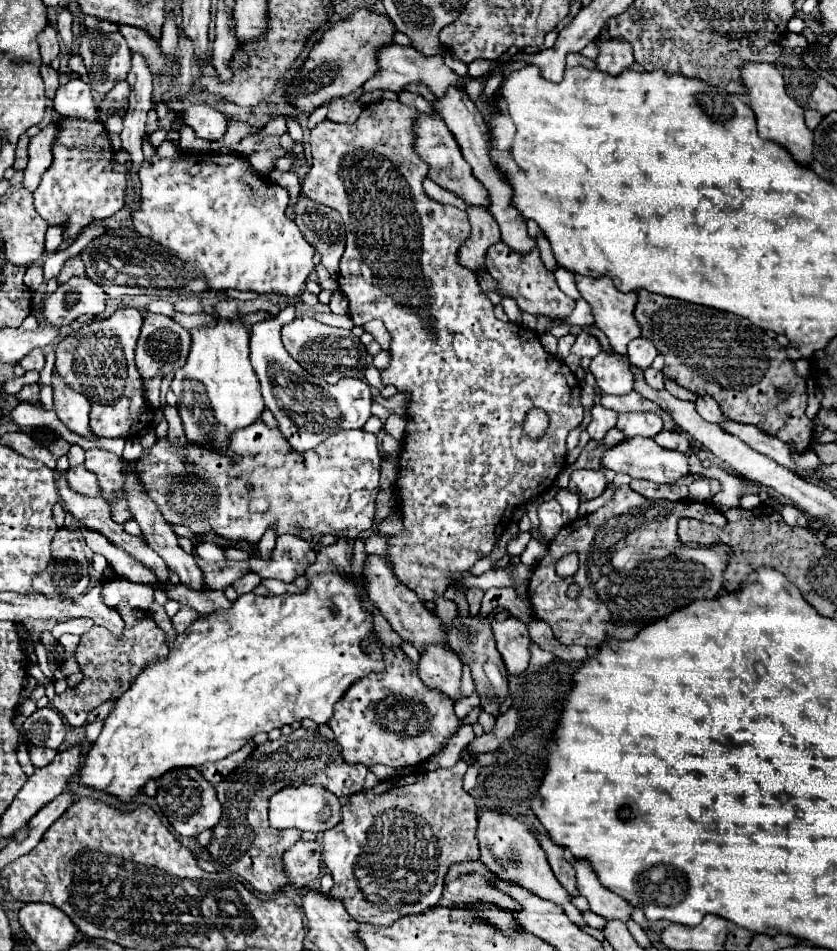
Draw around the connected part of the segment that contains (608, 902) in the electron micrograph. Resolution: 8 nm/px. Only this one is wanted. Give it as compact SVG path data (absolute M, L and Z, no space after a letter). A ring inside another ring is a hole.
M571 858L571 866L575 870L577 890L581 896L587 898L591 912L607 918L607 920L621 920L627 922L631 918L631 904L623 900L621 896L607 890L601 882L595 870L591 868L589 860Z

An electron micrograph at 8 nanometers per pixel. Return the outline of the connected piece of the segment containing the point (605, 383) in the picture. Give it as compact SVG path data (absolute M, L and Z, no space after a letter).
M599 352L589 370L597 378L597 386L603 394L629 394L633 390L631 370L627 370L627 358L611 358L611 354Z

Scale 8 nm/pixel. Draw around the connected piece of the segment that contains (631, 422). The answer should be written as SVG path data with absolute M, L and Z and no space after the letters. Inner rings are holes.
M619 414L617 428L625 434L625 438L655 438L663 430L663 422L657 414Z

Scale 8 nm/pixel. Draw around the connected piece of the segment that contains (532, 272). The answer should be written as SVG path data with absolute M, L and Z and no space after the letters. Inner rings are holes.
M497 242L487 250L487 270L499 282L499 294L511 296L517 300L517 306L529 314L545 314L549 318L567 318L575 308L575 300L561 292L555 282L553 272L545 268L539 258L539 250L531 250L531 254L521 256L513 252L507 244Z

